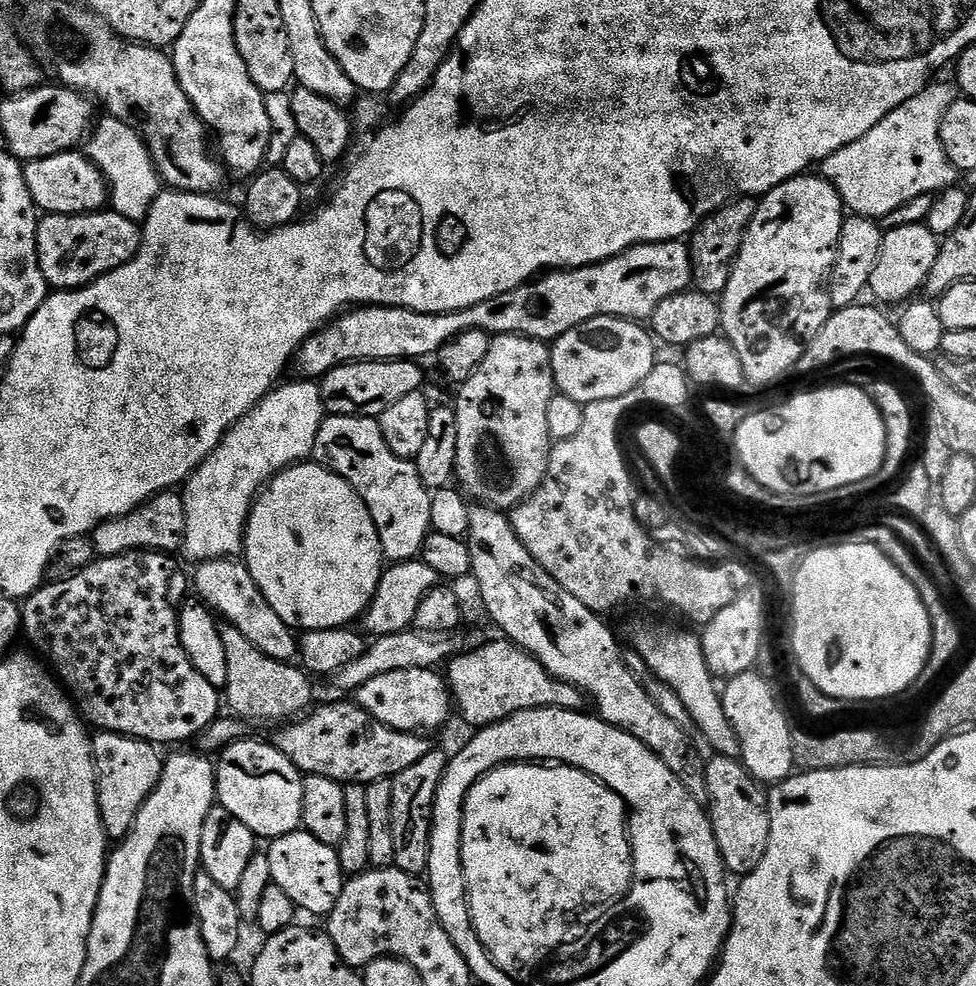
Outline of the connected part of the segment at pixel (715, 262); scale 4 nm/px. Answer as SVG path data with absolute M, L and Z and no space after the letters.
M741 196L723 204L717 212L711 212L705 220L700 221L699 228L690 237L692 249L692 275L699 291L707 296L719 297L730 282L732 263L740 253L746 230L756 213L757 201L751 196Z

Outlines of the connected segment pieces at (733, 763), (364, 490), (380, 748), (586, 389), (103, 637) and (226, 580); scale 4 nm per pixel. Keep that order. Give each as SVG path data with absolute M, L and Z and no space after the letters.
M716 754L704 765L704 796L725 869L736 878L749 876L762 862L770 842L770 810L765 789L752 779L739 759Z
M325 415L318 438L314 438L311 459L350 482L362 502L366 502L366 510L370 510L370 518L374 518L378 530L385 561L399 562L419 557L420 547L432 531L432 492L422 482L415 463L398 458L398 454L386 446L377 417Z
M355 702L324 704L307 714L275 729L276 749L302 774L337 780L342 785L372 784L402 774L406 766L414 766L426 754L434 751L427 735L419 732L399 732L375 720L365 708Z
M613 316L582 322L582 326L566 330L566 334L551 341L550 347L552 373L559 395L574 398L574 402L583 405L630 394L658 363L658 344L651 331L643 323Z
M163 552L101 556L68 579L45 583L38 591L27 597L22 604L23 635L25 637L28 635L29 642L37 648L35 651L50 665L51 671L58 677L59 683L78 701L78 711L81 717L93 729L102 732L117 732L123 736L133 736L139 740L147 740L148 743L157 746L180 744L183 740L195 741L200 733L205 732L218 719L222 712L221 693L214 686L210 686L210 682L206 682L206 678L202 678L202 674L198 674L198 670L194 670L190 658L186 658L186 650L182 650L178 622L180 621L180 605L184 603L190 592L190 580L189 577L188 580L184 577L183 570L172 560L175 559Z
M243 559L205 560L197 563L195 568L195 595L207 604L217 617L233 624L250 642L254 642L254 646L258 646L258 650L262 650L270 658L289 662L297 659L298 640L293 629L289 628L286 622L282 622L278 614L274 614L270 602L266 602L254 578L250 578L250 570L244 565Z

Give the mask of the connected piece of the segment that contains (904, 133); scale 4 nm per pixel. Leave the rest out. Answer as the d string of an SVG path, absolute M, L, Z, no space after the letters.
M929 83L914 98L886 114L870 134L823 160L822 175L838 190L849 213L883 218L910 198L939 194L957 183L958 171L948 160L940 137L943 118L958 99L957 89L948 84Z

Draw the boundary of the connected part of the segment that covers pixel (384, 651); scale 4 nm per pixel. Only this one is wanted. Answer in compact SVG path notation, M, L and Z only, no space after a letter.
M409 630L398 634L386 634L385 636L375 637L365 647L362 658L358 658L358 662L350 662L350 666L342 666L342 670L336 672L334 683L342 691L354 694L362 686L366 686L366 682L370 682L370 678L378 678L378 674L390 674L394 670L435 669L457 655L456 638L452 634L422 632L419 630Z

